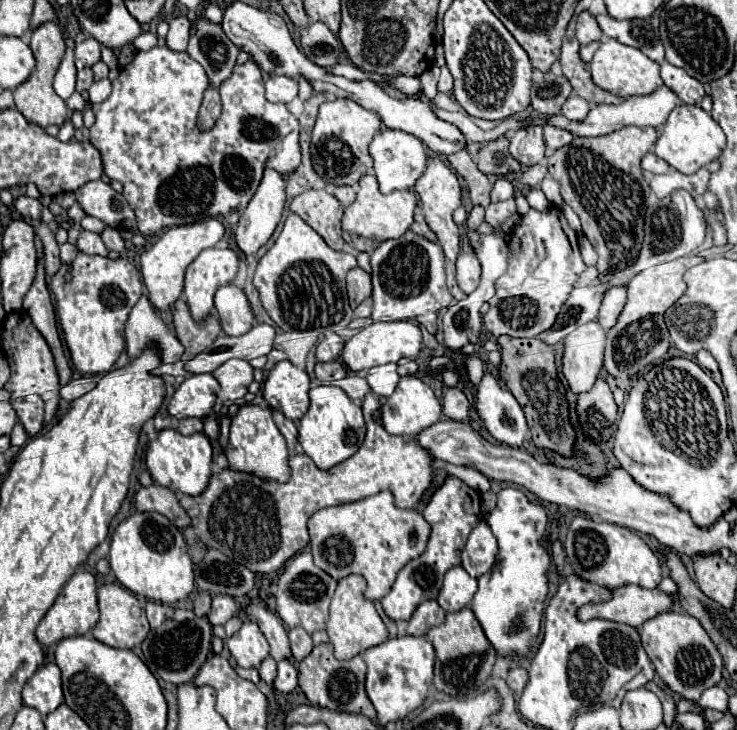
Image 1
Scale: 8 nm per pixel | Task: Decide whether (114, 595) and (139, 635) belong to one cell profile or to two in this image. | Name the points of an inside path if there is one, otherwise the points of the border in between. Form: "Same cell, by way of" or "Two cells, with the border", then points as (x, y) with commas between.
Same cell, by way of (119, 614)

